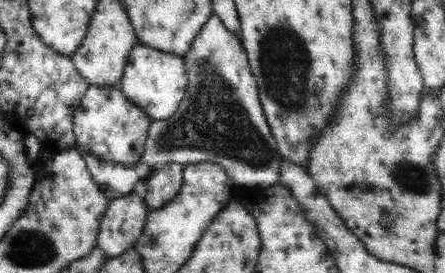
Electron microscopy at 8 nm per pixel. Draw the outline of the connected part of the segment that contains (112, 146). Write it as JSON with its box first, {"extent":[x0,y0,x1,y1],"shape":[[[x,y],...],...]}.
{"extent":[73,85,151,167],"shape":[[[93,85],[88,87],[81,105],[75,110],[73,131],[83,151],[87,150],[95,159],[135,167],[141,159],[150,123],[151,119],[145,115],[145,111],[141,111],[133,101],[129,101],[121,89],[115,85]]]}

